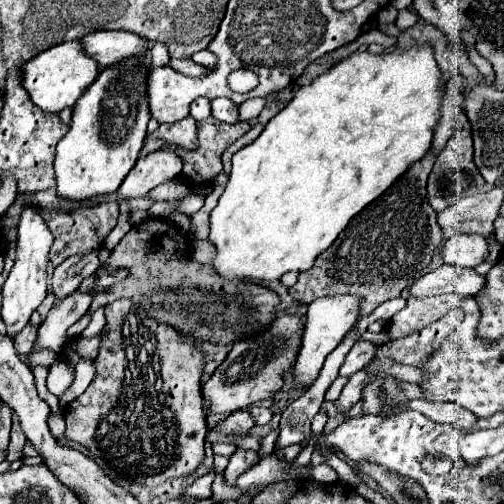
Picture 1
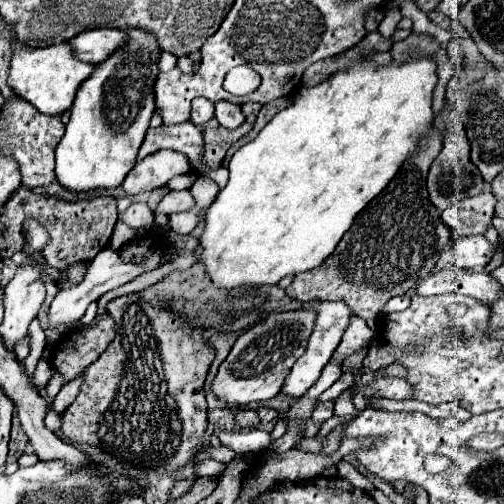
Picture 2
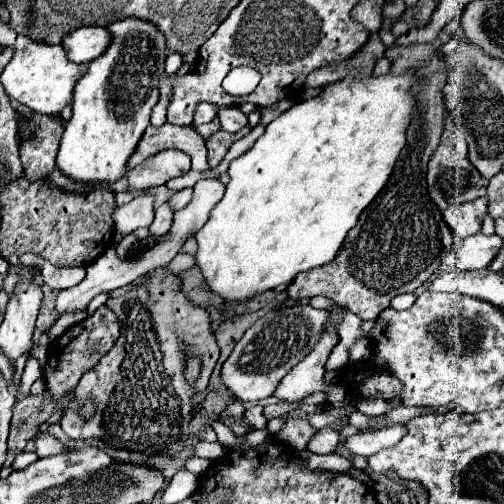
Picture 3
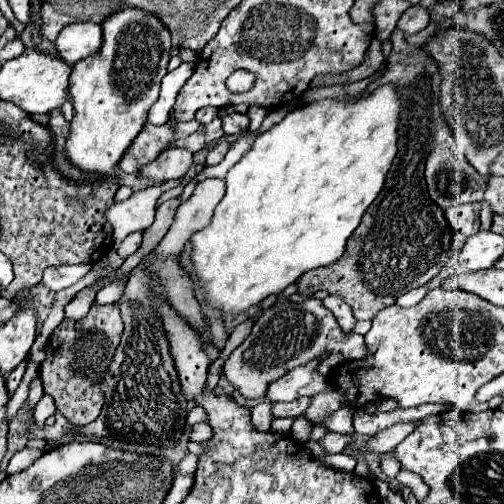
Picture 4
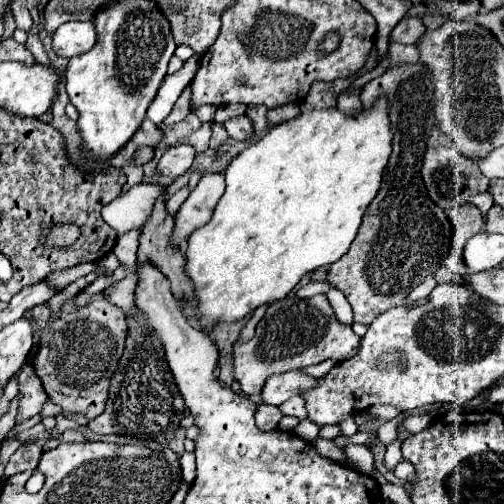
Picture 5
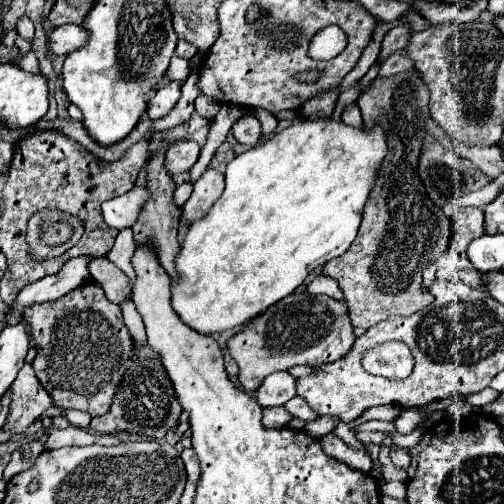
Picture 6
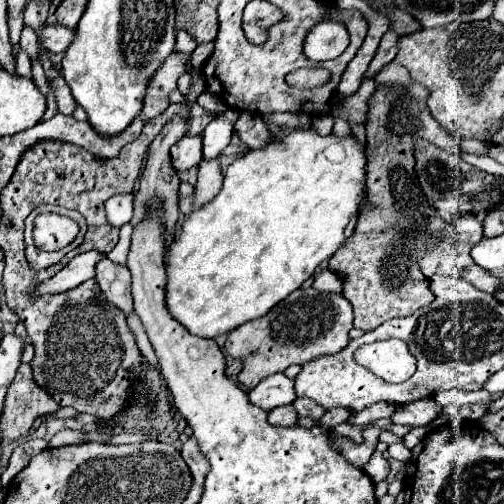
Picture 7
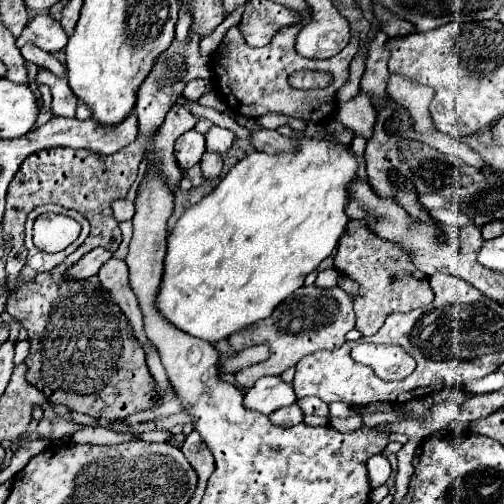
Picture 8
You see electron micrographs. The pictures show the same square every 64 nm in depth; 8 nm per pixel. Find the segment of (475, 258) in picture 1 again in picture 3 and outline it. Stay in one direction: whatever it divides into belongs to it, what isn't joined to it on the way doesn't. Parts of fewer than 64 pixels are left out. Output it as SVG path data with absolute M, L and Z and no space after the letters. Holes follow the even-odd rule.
M482 232L468 236L456 248L456 268L458 270L488 268L488 264L494 260L500 248L502 248L500 236L484 236Z

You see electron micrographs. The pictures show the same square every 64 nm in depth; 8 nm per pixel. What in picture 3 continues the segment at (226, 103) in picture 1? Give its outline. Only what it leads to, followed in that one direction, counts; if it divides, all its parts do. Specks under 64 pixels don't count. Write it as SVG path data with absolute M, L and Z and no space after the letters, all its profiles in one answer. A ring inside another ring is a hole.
M220 106L218 118L226 132L236 132L248 124L246 114L242 114L240 108L236 108L236 106Z

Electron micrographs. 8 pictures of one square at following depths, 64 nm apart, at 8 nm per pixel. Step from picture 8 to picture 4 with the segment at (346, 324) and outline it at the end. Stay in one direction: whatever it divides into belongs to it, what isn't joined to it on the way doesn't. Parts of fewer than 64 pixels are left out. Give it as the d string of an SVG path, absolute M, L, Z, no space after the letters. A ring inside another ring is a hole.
M308 298L304 302L284 302L284 306L274 304L264 310L264 314L254 322L250 336L230 354L222 372L244 398L260 400L266 396L268 386L282 378L288 370L334 350L342 352L346 360L362 360L366 356L364 336L344 336L334 314L326 310L318 298Z

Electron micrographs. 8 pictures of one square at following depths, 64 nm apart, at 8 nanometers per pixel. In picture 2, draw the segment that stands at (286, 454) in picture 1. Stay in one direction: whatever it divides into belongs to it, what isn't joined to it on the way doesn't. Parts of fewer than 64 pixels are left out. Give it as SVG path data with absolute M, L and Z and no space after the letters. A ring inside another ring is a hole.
M302 438L298 442L298 446L294 446L296 450L302 450L302 452L320 452L322 450L322 442L316 440L316 438Z

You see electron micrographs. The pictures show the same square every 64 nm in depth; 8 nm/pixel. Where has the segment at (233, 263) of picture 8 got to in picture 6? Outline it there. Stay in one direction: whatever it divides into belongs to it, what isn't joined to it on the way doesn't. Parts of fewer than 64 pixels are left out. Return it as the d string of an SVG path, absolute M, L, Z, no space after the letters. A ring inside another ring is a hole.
M330 116L300 118L292 126L274 134L268 142L238 154L226 168L226 188L224 188L222 196L216 200L216 204L210 208L210 212L202 220L194 222L188 228L188 234L182 242L180 254L176 258L176 270L178 270L180 278L176 282L172 282L172 306L178 312L178 316L184 320L184 324L188 324L190 328L194 328L196 332L202 332L202 334L214 334L214 332L222 332L222 330L234 328L238 324L244 324L244 322L252 320L254 316L262 314L274 302L292 294L312 270L342 256L350 248L350 244L354 242L354 238L358 234L358 228L362 222L362 210L368 202L372 188L376 186L378 170L380 170L380 164L384 162L386 154L388 154L388 144L386 144L384 128L380 124L374 124L372 128L368 128L368 126L354 128L354 126L344 124L342 120L334 120Z

